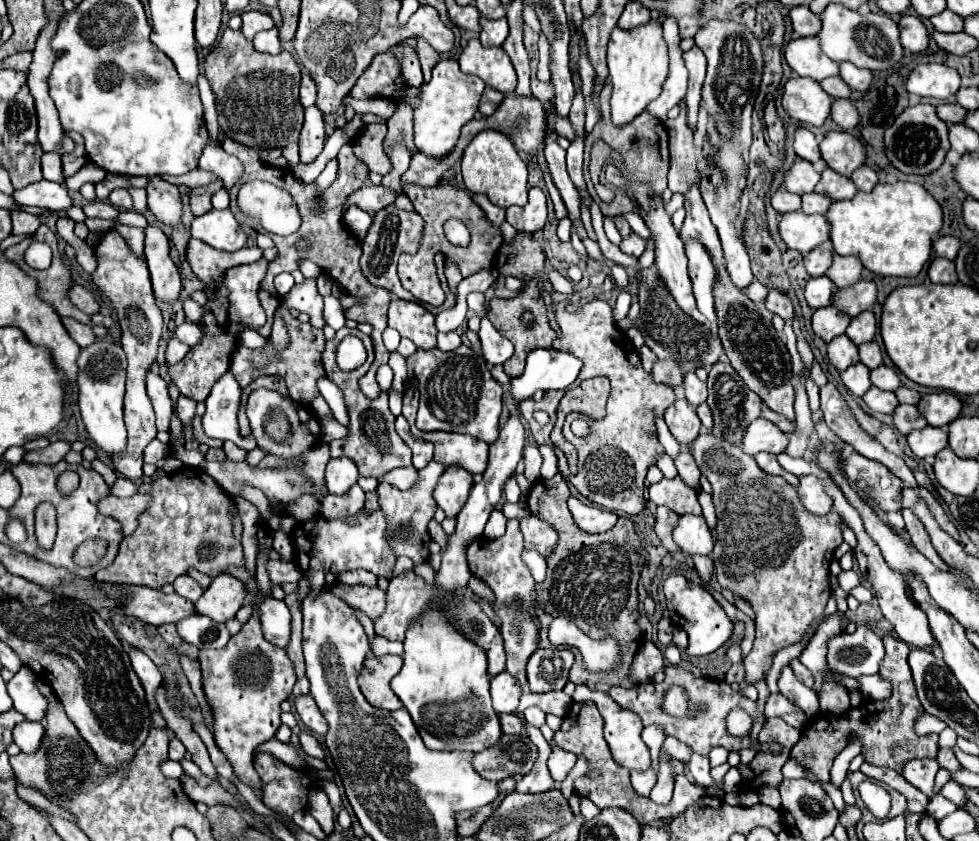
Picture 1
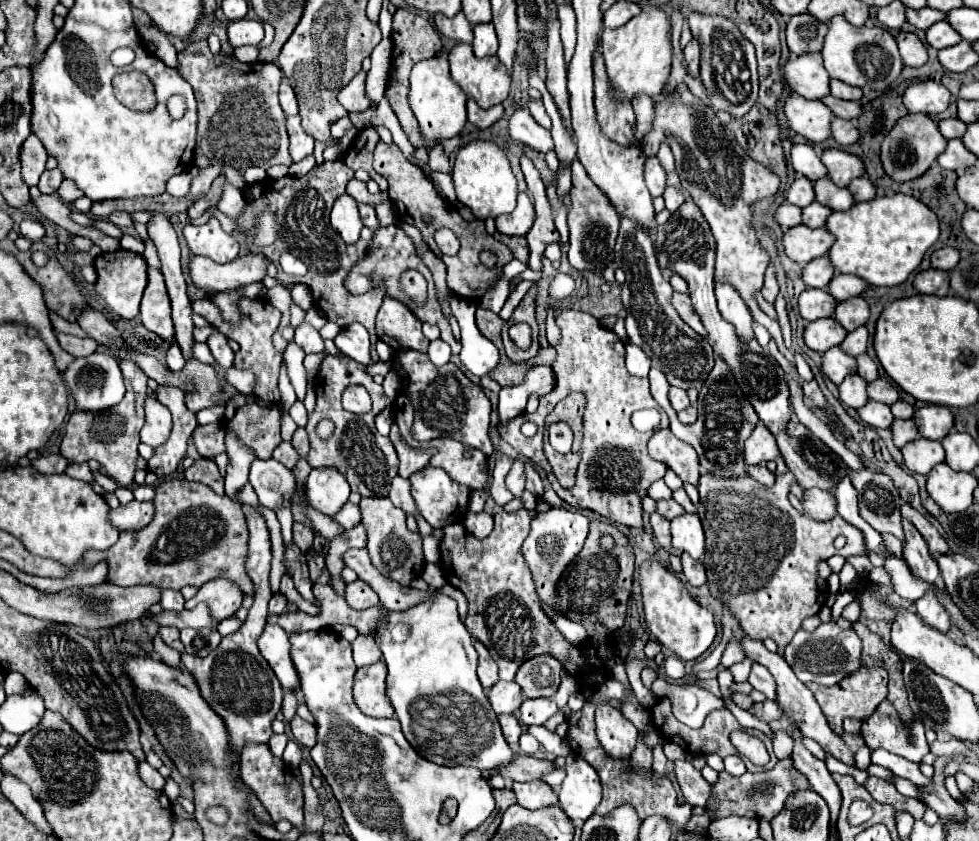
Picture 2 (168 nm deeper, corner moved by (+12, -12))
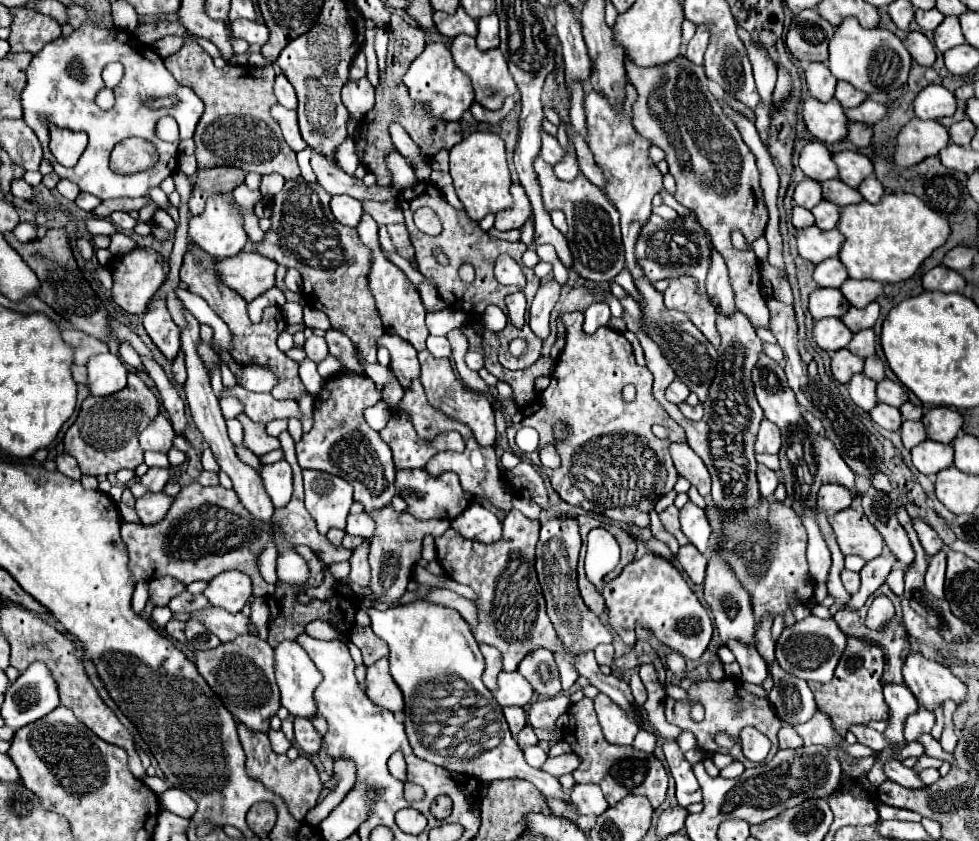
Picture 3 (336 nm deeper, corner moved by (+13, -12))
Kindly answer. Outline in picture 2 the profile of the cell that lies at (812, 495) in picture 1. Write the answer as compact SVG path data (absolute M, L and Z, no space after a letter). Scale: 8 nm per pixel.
M809 488L803 492L803 514L811 520L825 522L831 520L837 514L835 508L835 496L821 490L821 488Z

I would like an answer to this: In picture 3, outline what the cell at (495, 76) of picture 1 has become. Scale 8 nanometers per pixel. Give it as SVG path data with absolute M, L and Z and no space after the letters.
M460 34L452 40L452 46L450 46L450 52L454 56L454 64L466 72L472 80L472 88L474 88L474 94L476 94L476 102L482 104L484 108L488 110L498 110L504 100L512 94L516 94L516 84L514 84L514 78L510 76L510 70L508 70L508 64L506 64L506 58L502 56L502 52L498 48L492 48L492 50L480 50L476 46L476 40L472 36L466 36L466 34Z

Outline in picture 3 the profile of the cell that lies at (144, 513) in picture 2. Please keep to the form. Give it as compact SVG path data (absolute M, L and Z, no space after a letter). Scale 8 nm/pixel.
M164 492L144 494L140 500L136 500L136 512L138 512L142 524L156 524L158 520L164 520L172 502L174 502L174 498Z

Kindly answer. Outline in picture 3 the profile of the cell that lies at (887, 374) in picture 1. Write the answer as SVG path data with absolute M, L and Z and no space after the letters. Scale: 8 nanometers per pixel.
M882 380L878 382L878 400L884 402L884 404L890 404L890 406L896 406L900 408L904 402L908 402L908 394L906 394L906 388L898 382L892 382L892 380Z

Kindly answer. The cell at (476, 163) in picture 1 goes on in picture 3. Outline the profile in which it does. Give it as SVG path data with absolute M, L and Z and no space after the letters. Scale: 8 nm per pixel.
M472 132L458 146L450 150L450 176L454 180L456 194L464 204L466 214L480 222L486 214L496 214L508 206L512 206L510 196L510 170L506 162L504 140L492 132Z

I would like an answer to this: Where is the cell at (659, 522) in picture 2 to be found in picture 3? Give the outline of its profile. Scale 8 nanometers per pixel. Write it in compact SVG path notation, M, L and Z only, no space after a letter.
M676 506L666 508L666 510L660 514L660 520L662 520L664 528L666 528L670 534L674 534L674 536L676 536L676 540L678 540L680 544L688 544L688 538L686 538L686 536L682 534L682 530L680 530L680 522L678 522L678 508L676 508Z

